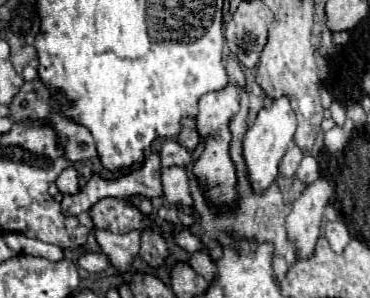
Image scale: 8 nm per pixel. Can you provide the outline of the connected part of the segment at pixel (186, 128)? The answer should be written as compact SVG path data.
M185 117L185 119L181 121L181 131L179 131L177 141L179 141L179 145L183 145L187 151L193 151L193 149L199 145L201 137L199 137L199 133L197 133L197 129L195 129L195 119Z

